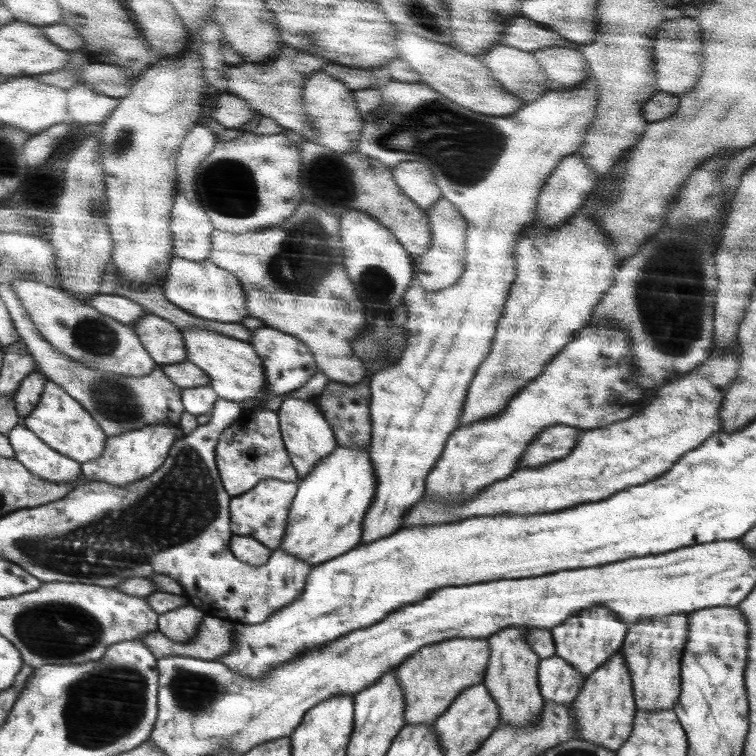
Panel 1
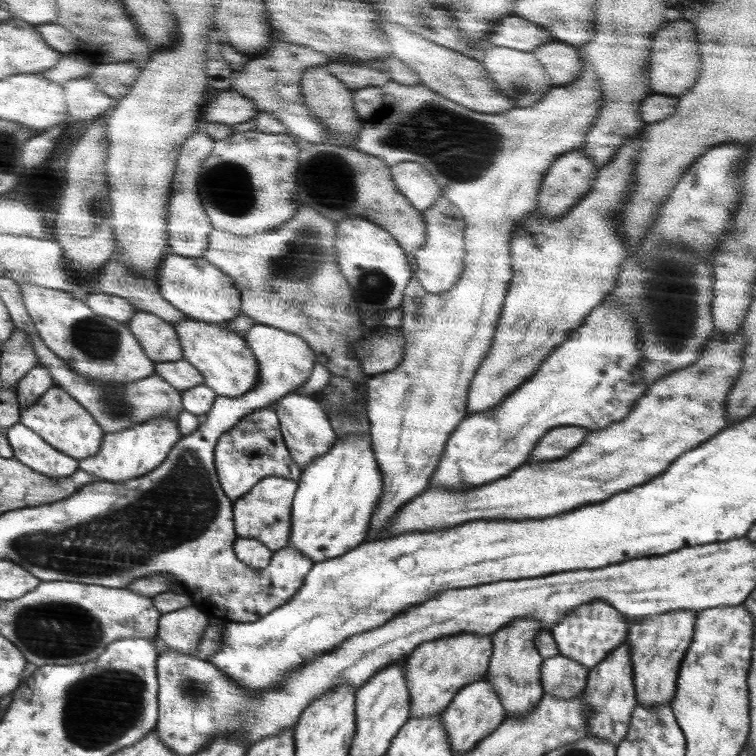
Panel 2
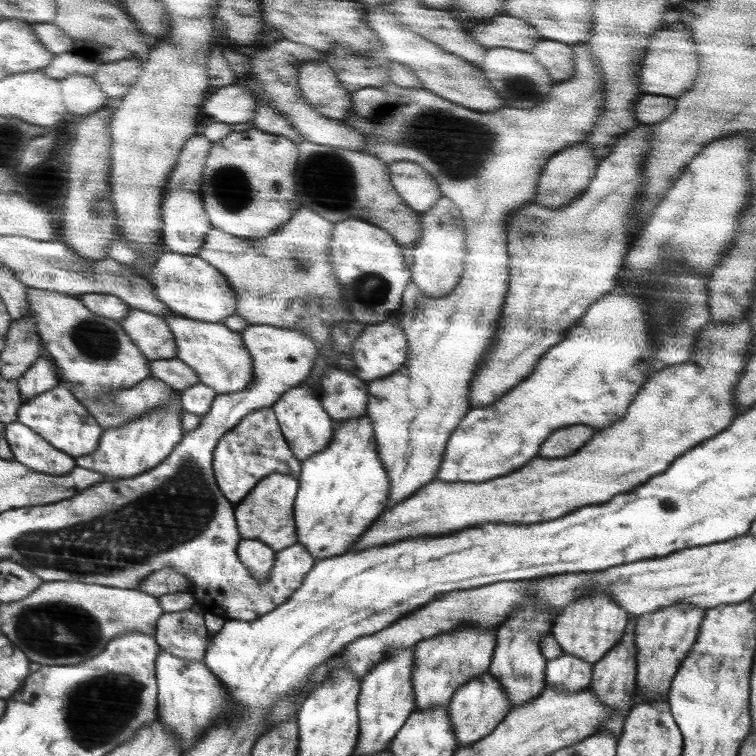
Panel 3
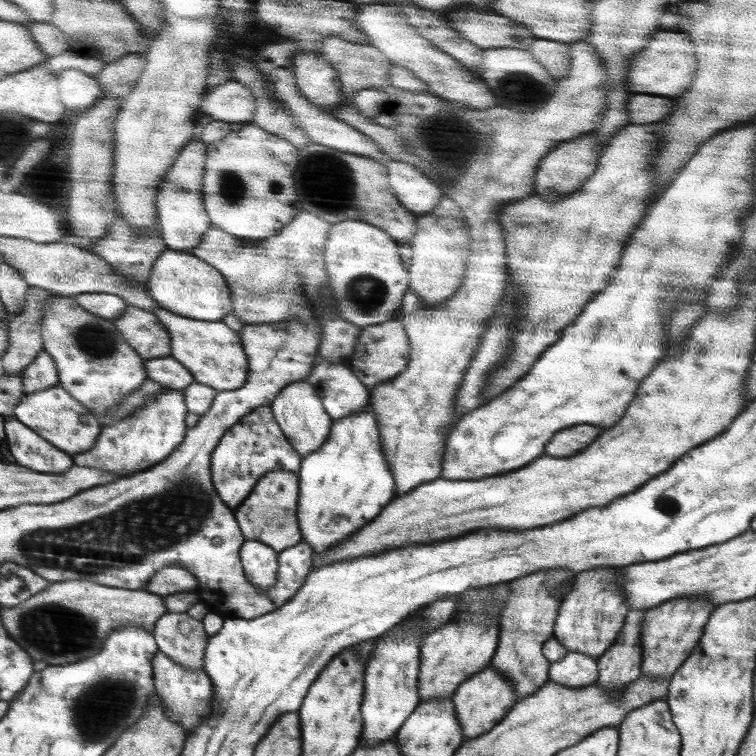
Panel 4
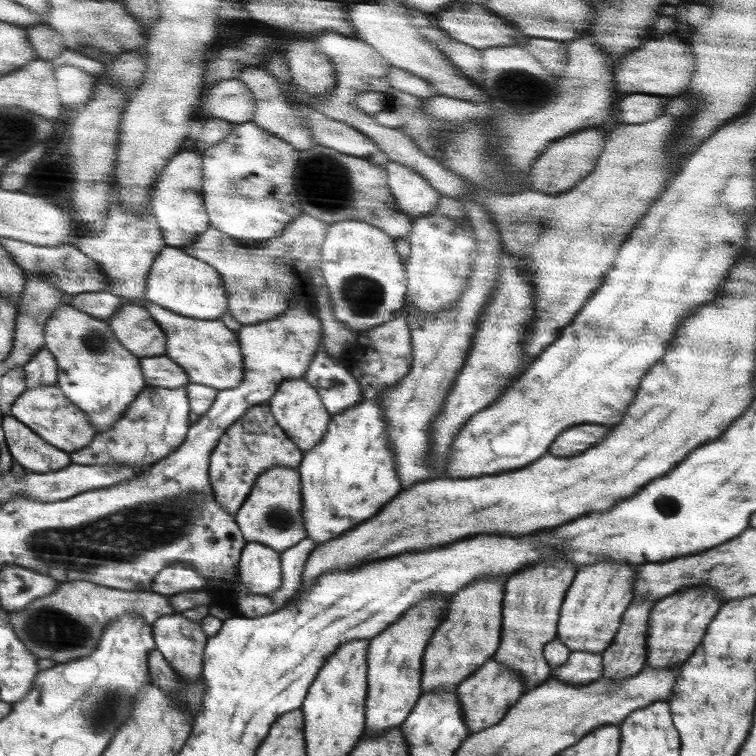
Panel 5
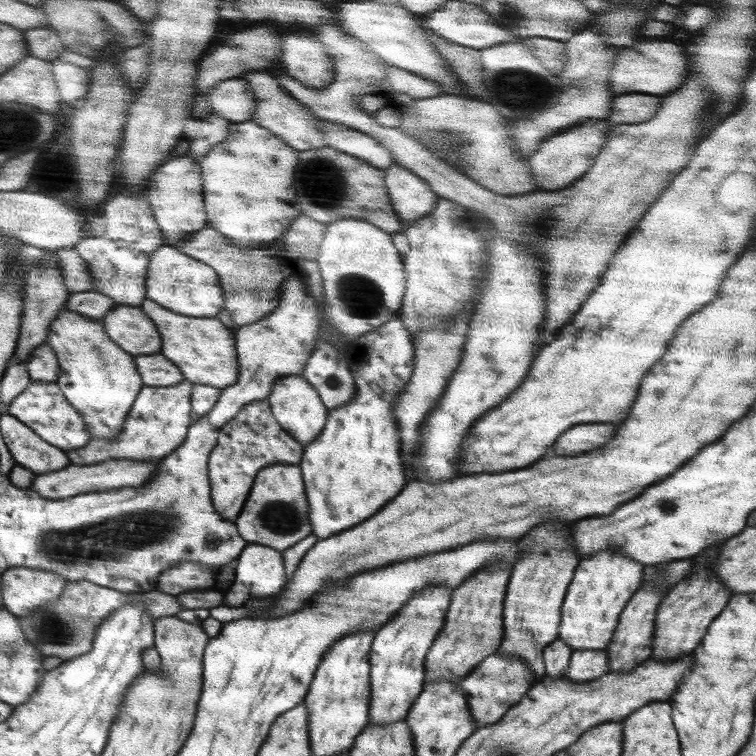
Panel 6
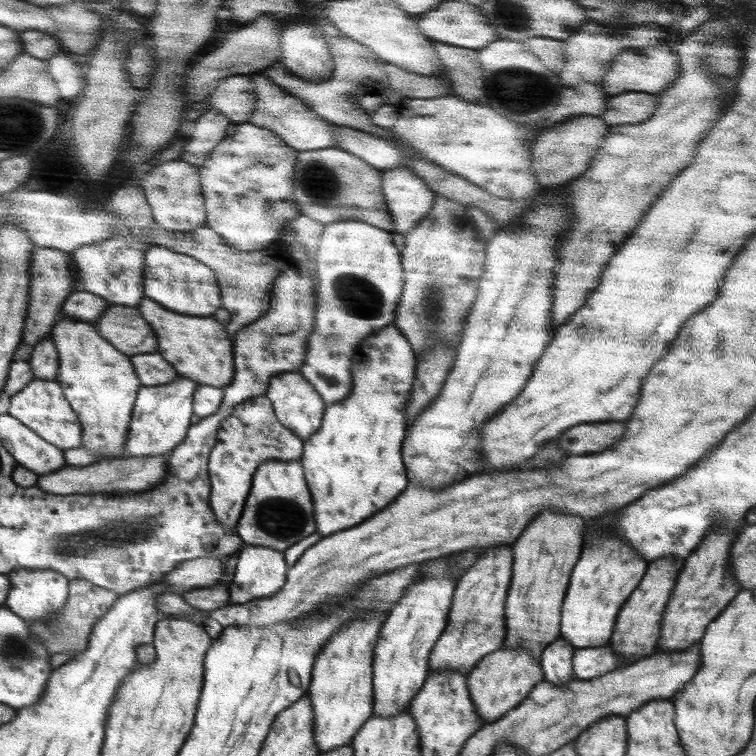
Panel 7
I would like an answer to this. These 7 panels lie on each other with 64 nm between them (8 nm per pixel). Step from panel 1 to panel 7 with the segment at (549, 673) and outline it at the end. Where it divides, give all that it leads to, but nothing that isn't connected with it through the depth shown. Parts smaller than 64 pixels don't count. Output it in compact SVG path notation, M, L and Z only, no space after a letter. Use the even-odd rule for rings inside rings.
M610 644L577 649L573 656L574 678L590 680L601 678L620 664L620 655Z

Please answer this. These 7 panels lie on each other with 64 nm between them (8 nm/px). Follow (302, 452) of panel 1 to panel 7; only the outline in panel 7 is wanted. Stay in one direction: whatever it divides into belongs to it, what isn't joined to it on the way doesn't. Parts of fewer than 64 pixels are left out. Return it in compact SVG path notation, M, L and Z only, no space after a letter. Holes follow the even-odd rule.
M300 372L274 375L274 378L270 379L269 390L266 391L265 395L273 401L274 412L277 413L278 420L287 429L292 429L297 433L302 440L308 439L320 428L322 415L325 414L328 405L322 400L321 393Z

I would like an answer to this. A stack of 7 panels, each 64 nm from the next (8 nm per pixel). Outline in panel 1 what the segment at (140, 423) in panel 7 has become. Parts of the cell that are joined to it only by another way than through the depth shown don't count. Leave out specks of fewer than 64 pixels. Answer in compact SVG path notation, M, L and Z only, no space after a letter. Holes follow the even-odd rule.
M164 423L109 437L104 455L97 460L84 463L83 474L87 477L88 483L110 482L115 486L127 486L144 480L164 466L179 439L178 427Z

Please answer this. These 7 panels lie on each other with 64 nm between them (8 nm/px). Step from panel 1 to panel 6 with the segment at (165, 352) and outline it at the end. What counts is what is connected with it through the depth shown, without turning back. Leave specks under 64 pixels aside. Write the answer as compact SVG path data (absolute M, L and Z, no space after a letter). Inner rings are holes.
M119 305L102 322L110 338L137 357L164 350L160 328L140 305Z

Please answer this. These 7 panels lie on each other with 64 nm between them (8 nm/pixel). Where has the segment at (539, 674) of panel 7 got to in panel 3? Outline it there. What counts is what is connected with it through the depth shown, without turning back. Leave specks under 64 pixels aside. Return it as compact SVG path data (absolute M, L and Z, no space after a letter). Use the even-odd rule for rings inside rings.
M489 671L458 687L456 694L450 699L448 708L450 721L452 721L454 732L457 733L458 737L458 750L472 743L477 743L478 740L485 739L512 710L506 688L502 687L500 681L494 679Z

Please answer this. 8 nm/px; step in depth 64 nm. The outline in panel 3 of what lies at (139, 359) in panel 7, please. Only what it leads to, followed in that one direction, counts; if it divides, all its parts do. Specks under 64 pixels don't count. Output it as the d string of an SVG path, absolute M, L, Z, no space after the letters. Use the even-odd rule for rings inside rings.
M178 357L153 361L152 377L168 382L170 386L176 388L179 392L201 382L197 372L194 372L190 365Z

